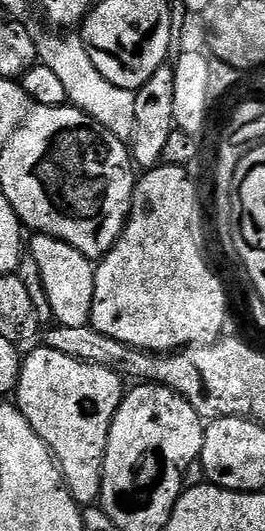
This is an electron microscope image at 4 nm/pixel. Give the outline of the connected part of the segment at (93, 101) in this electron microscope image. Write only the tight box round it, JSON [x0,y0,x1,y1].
[37,32,137,140]

